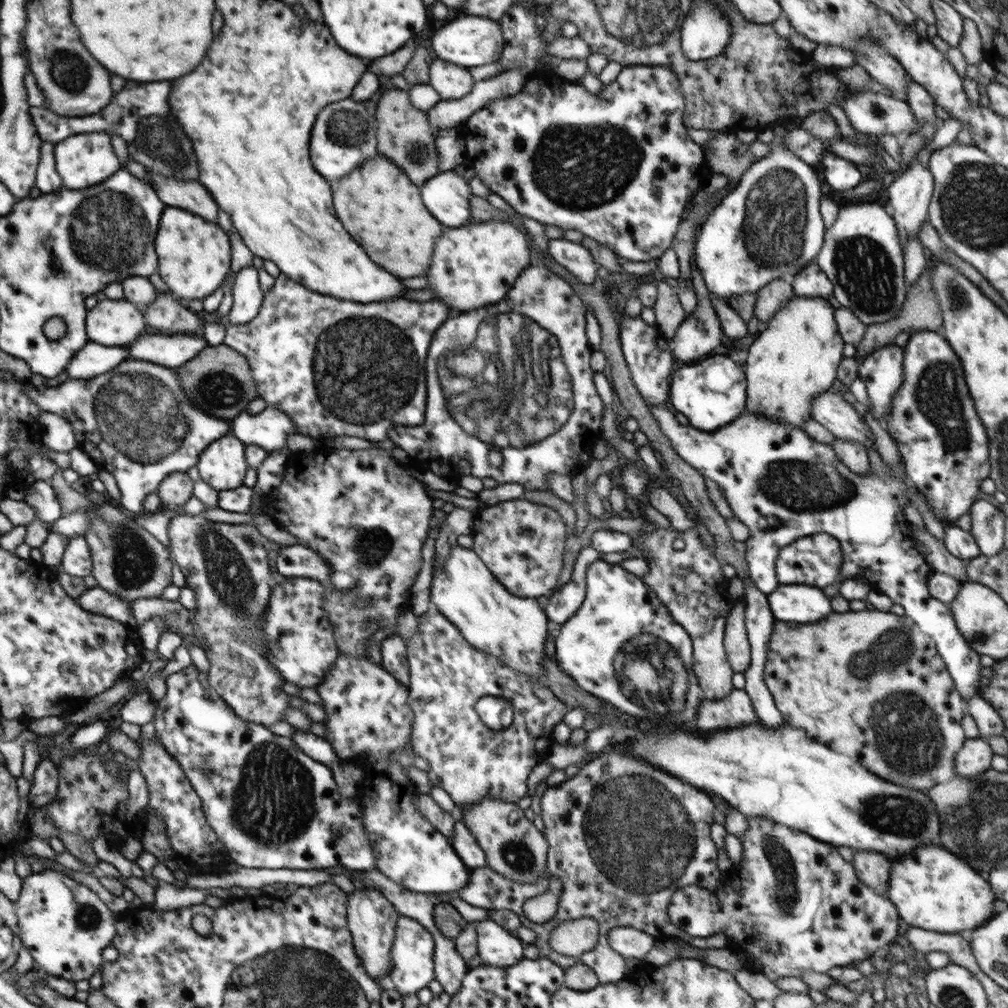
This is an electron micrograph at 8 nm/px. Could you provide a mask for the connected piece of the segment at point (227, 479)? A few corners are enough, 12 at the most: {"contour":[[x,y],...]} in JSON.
{"contour":[[232,432],[200,455],[200,479],[214,490],[243,485],[247,444]]}

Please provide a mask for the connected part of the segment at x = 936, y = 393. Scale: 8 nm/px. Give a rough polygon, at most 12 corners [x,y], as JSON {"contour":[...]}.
{"contour":[[937,331],[903,349],[881,425],[940,522],[990,476],[986,428]]}

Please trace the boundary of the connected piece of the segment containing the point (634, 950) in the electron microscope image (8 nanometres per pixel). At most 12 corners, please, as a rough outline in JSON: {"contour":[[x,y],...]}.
{"contour":[[631,927],[608,933],[610,948],[625,959],[644,959],[657,938]]}

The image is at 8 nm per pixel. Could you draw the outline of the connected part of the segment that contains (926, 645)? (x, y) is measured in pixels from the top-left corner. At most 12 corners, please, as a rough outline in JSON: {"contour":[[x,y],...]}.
{"contour":[[907,615],[776,621],[785,722],[888,782],[957,775],[965,703]]}

